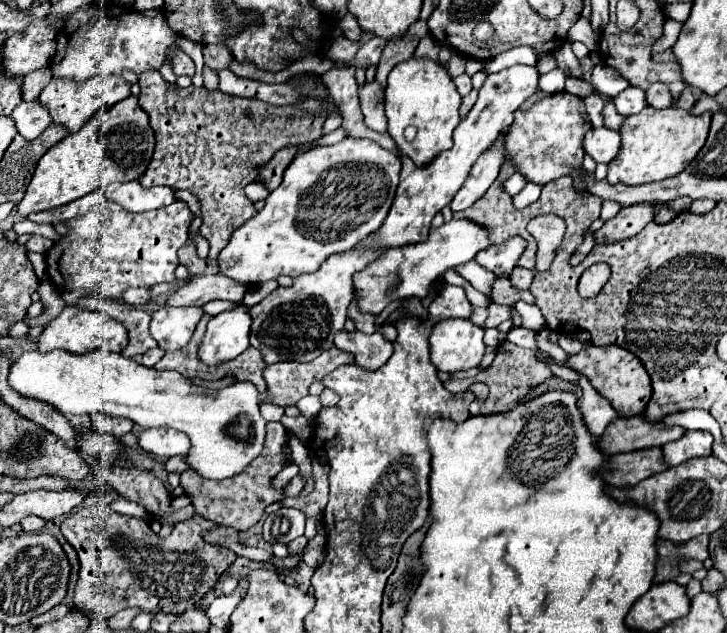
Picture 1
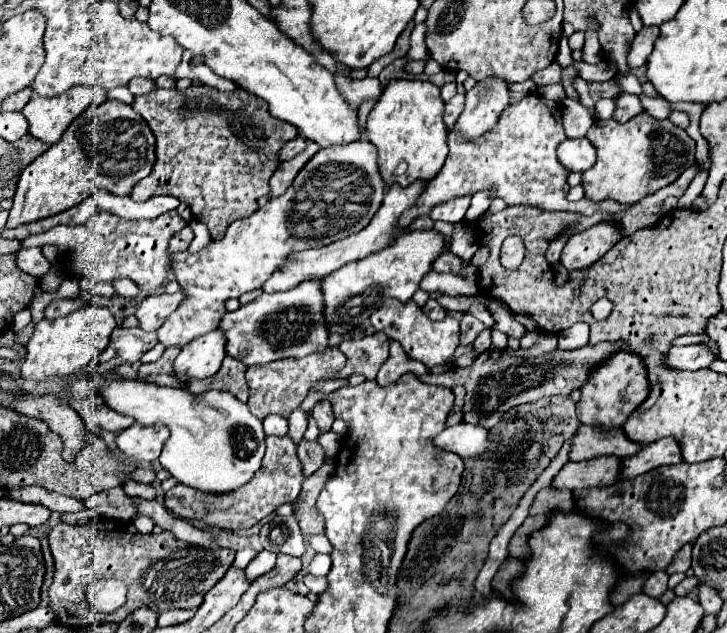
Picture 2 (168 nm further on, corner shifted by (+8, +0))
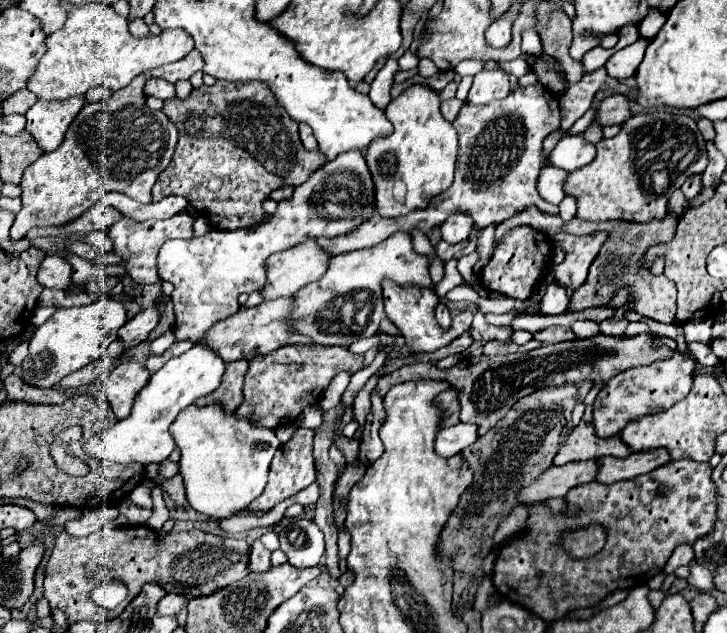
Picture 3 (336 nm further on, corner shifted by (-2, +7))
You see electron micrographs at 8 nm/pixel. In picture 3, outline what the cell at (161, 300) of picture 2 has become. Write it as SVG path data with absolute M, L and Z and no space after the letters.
M156 302L152 308L136 314L132 320L128 320L118 332L118 338L124 344L124 350L144 342L148 338L148 334L154 330L154 326L158 324L158 316L160 314L158 314L158 302Z

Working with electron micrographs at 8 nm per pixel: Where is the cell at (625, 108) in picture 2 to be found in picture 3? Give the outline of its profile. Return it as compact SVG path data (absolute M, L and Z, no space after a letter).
M620 94L604 98L598 104L598 112L596 112L594 122L602 128L612 126L612 124L624 124L630 118L628 104L630 104L630 100L626 96L620 96Z

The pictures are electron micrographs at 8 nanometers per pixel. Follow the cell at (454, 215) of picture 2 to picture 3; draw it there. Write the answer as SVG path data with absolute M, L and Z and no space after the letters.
M454 212L448 216L448 220L442 224L440 232L442 232L442 240L446 240L448 244L458 244L468 240L472 230L472 222L468 214L462 212Z

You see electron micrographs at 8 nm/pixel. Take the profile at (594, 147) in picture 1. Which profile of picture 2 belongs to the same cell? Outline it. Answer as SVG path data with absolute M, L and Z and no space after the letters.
M586 137L566 139L558 147L558 157L560 163L570 171L586 171L596 161L596 149L592 147L592 143L588 143Z

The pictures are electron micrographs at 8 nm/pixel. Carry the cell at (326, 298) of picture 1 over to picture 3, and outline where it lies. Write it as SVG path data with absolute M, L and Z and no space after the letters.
M278 298L278 300L262 302L254 308L242 308L234 316L228 316L226 320L220 320L218 324L214 324L214 328L206 332L200 344L206 344L210 350L218 352L218 356L222 356L226 364L242 358L252 360L258 354L274 352L292 336L290 326L286 326L286 318L292 310L292 304L294 304L294 298Z

